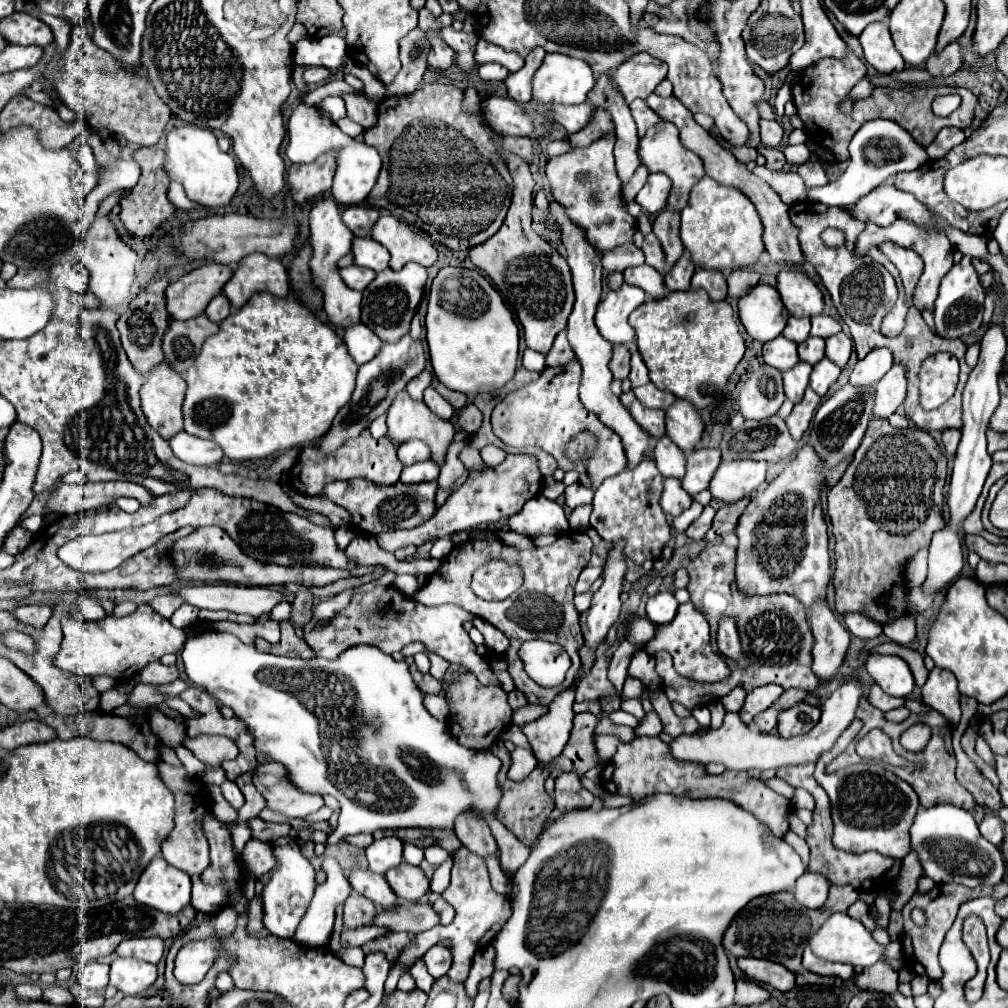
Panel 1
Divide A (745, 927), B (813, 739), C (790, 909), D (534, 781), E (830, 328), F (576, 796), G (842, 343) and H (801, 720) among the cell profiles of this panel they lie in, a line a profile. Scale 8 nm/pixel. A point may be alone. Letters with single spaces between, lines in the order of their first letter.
A C
B
D
E
F
G
H

